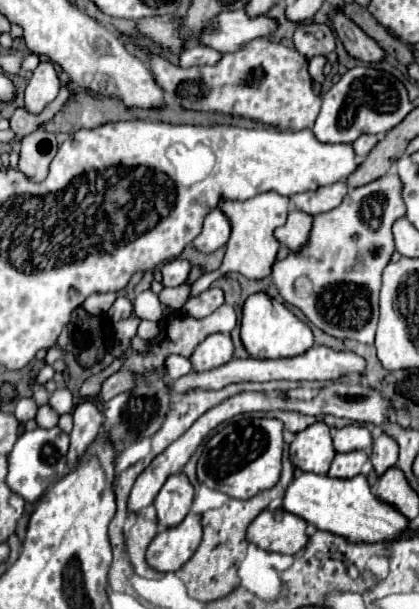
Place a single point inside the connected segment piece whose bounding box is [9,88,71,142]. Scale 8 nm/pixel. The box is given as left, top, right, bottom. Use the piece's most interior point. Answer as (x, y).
(22, 122)

